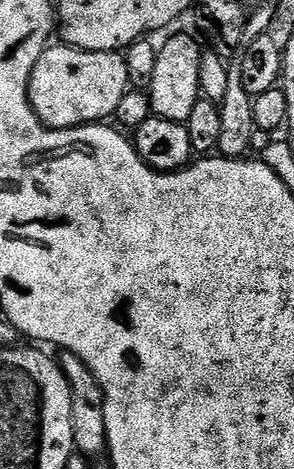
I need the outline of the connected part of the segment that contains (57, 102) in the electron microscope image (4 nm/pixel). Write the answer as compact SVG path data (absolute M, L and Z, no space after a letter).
M67 45L49 46L32 74L32 107L54 131L104 123L117 114L130 90L128 60L121 52L90 53Z

